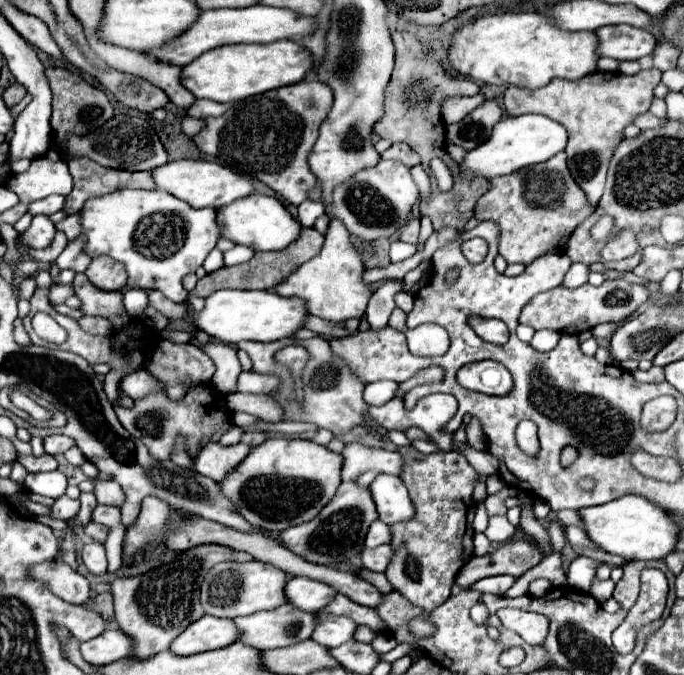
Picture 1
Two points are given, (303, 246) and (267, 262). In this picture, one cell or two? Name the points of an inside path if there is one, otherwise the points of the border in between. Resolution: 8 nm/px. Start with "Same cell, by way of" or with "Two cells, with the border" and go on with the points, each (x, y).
Same cell, by way of (285, 260)

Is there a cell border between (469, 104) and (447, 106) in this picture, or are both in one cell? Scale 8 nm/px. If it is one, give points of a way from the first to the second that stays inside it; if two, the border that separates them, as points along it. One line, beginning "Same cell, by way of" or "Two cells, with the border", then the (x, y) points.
Same cell, by way of (458, 107)

